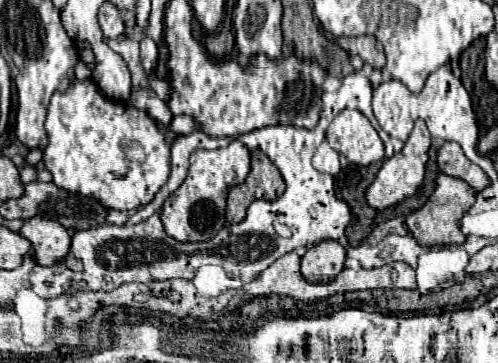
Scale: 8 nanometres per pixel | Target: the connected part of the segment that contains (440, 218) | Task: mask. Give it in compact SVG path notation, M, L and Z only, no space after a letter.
M438 174L436 178L436 188L432 192L432 196L428 198L428 202L414 210L412 214L406 216L406 226L410 230L410 234L416 238L416 242L420 246L450 246L450 244L462 244L464 242L464 234L460 232L458 220L462 218L462 214L474 204L474 190L460 178L452 178L446 174Z

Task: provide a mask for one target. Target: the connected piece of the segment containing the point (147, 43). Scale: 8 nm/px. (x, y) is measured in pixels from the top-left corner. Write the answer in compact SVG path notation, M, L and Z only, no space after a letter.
M142 36L142 40L140 40L140 60L144 71L148 75L155 75L158 48L150 36Z

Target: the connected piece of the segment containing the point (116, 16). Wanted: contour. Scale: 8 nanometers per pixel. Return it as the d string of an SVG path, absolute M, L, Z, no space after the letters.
M104 2L98 10L98 24L102 28L104 38L116 38L124 34L124 22L120 18L120 10L108 2Z

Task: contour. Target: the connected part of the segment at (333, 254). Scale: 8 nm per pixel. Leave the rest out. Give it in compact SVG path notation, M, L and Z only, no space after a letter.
M322 240L306 250L302 256L302 276L308 282L328 282L344 268L346 252L334 240Z

